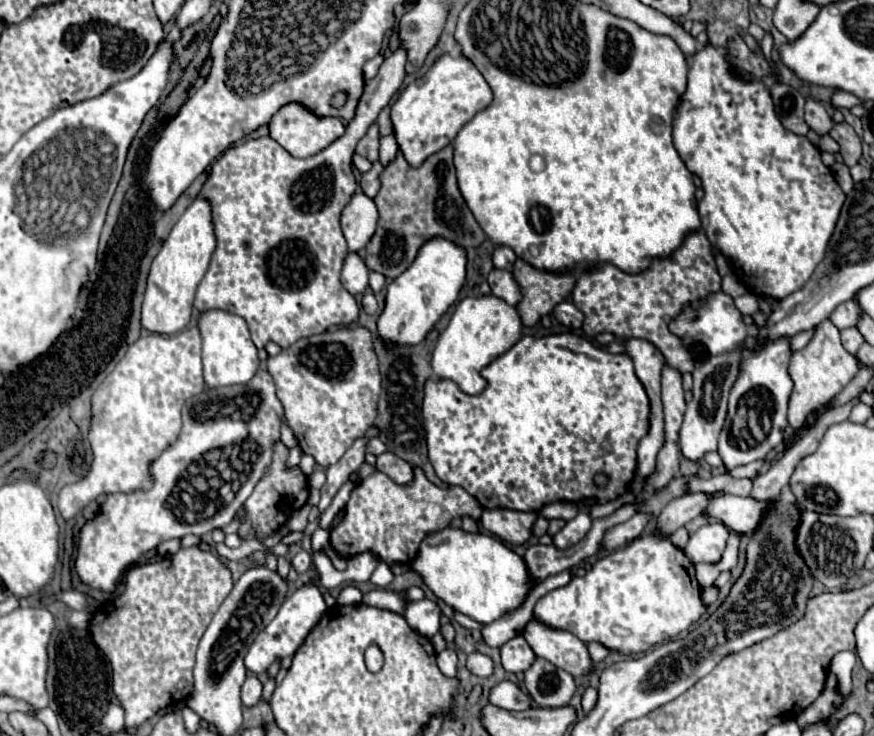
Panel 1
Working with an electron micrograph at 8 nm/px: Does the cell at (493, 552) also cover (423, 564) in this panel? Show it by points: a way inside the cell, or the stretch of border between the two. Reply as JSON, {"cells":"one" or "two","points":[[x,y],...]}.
{"cells":"one","points":[[453,555]]}

